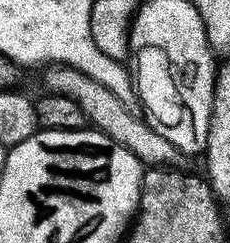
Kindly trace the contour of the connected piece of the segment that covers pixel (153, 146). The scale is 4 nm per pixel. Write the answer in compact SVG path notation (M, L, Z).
M67 65L48 68L46 73L48 85L46 88L50 92L60 93L76 101L94 128L98 129L100 133L107 134L118 145L125 146L144 166L175 167L180 164L181 155L175 150L173 143L169 143L169 139L154 133L142 116L125 111L121 99L117 99L117 95L113 95L113 91L109 91L109 87L89 79L89 75L76 69L70 69Z

